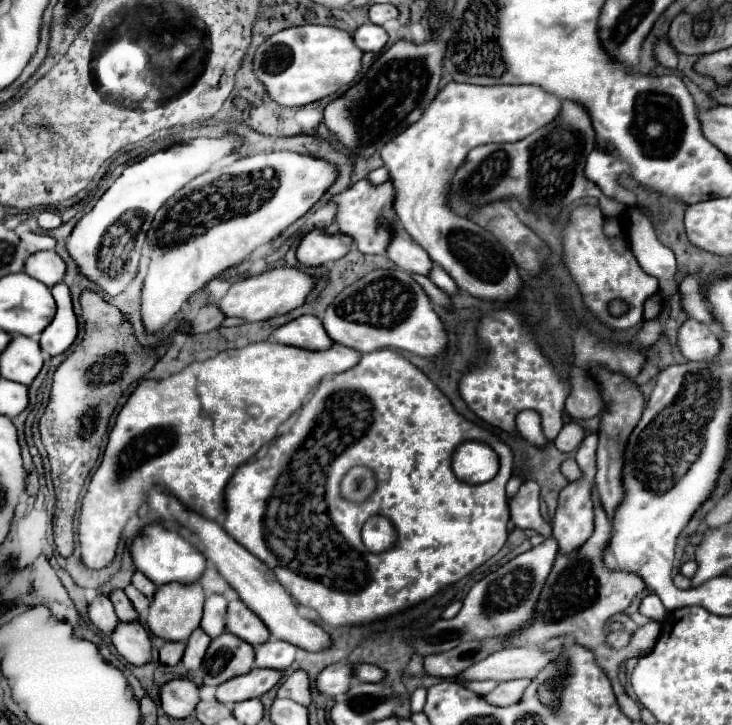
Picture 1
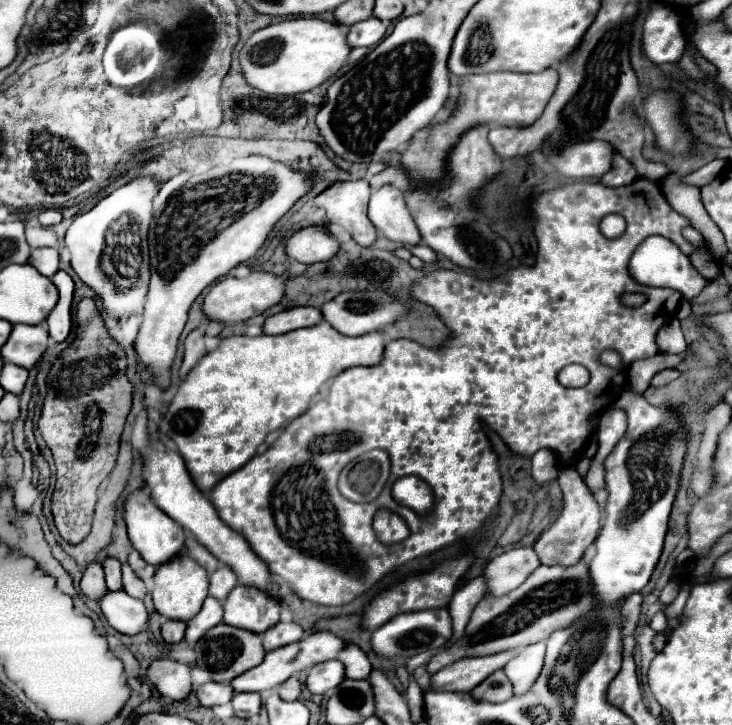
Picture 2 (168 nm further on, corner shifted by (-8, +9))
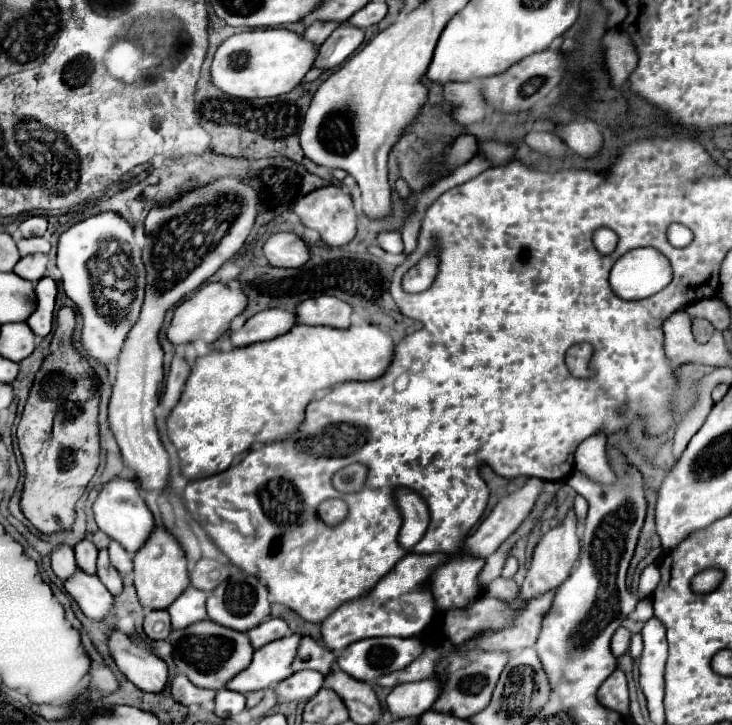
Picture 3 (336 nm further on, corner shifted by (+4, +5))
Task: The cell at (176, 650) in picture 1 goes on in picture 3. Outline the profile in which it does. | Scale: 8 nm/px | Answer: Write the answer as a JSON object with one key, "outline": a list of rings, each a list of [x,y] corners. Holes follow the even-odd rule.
{"outline":[[[158,609],[158,611],[150,611],[144,619],[144,631],[150,639],[166,639],[172,631],[170,627],[170,617],[166,609]]]}

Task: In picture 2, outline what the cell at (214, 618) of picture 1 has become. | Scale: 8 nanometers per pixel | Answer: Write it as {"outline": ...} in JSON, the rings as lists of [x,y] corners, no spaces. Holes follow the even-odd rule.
{"outline":[[[220,565],[216,573],[210,575],[210,595],[216,597],[220,603],[224,601],[224,597],[228,597],[228,593],[238,585],[236,575],[232,573],[230,567]]]}

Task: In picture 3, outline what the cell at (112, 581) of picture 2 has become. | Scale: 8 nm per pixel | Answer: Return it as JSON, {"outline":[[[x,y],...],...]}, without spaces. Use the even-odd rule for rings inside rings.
{"outline":[[[82,539],[74,545],[76,565],[86,573],[96,573],[96,555],[98,555],[98,549],[88,539]]]}

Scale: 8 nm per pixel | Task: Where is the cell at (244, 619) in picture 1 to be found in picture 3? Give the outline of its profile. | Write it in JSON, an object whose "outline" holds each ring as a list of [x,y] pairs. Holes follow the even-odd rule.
{"outline":[[[234,573],[232,577],[228,577],[228,581],[220,583],[208,595],[206,611],[208,611],[208,617],[212,621],[216,621],[216,623],[220,623],[224,627],[246,633],[252,627],[260,625],[270,615],[270,601],[266,597],[268,597],[268,589],[256,577],[246,575],[246,573]]]}

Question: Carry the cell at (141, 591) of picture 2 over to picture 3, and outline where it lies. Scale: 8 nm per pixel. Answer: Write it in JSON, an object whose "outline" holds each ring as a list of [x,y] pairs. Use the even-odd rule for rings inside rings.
{"outline":[[[100,549],[100,551],[98,551],[96,577],[106,585],[106,589],[108,589],[112,595],[118,595],[118,593],[122,591],[122,579],[120,579],[120,573],[112,567],[106,549]]]}

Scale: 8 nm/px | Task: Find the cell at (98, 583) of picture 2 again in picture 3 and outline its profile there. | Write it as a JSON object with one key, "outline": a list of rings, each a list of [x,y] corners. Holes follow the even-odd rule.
{"outline":[[[58,545],[58,547],[52,551],[52,571],[54,571],[60,579],[66,579],[66,577],[70,577],[76,569],[78,569],[78,565],[76,565],[72,547],[70,547],[70,545]]]}

